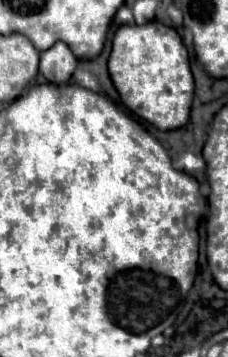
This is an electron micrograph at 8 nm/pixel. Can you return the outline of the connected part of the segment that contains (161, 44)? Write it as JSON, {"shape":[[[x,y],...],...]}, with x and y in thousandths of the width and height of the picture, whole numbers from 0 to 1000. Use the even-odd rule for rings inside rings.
{"shape":[[[693,56],[623,73],[526,73],[500,95],[474,196],[535,286],[623,336],[649,336],[702,364],[781,364],[825,342],[851,224],[825,146],[763,78]]]}

